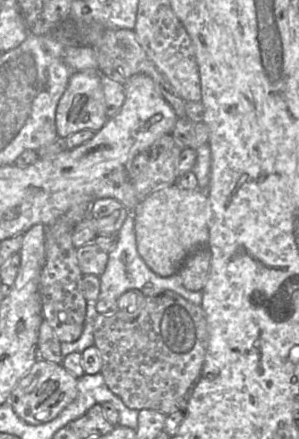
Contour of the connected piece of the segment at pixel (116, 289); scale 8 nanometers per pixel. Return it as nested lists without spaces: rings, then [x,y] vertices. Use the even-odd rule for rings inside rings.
[[[128,215],[124,224],[115,235],[114,247],[109,251],[106,268],[99,279],[100,293],[98,300],[118,299],[129,290],[139,290],[146,298],[155,297],[167,291],[174,291],[196,304],[201,303],[201,291],[187,291],[183,287],[181,278],[177,273],[168,277],[162,277],[157,275],[146,265],[137,251],[134,219],[131,215]]]

